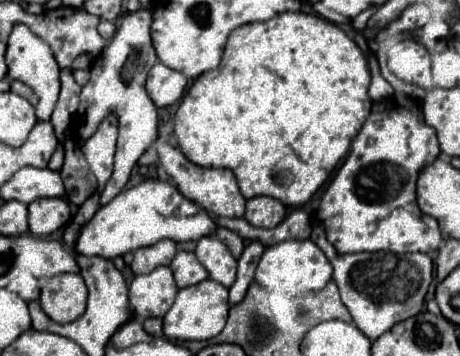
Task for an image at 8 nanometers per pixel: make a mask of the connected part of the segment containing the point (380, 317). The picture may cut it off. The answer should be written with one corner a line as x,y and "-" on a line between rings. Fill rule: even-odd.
315,226
311,240
323,250
333,266
333,280
339,286
341,300
353,316
355,326
371,340
391,330
397,322
417,316
423,310
425,294
433,280
433,260
427,254
391,254
391,252
359,252
341,254
325,238
321,226
-
407,308
407,316
405,316

